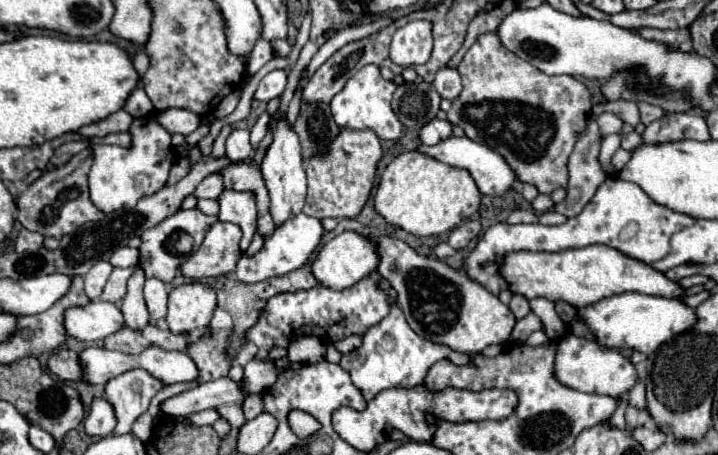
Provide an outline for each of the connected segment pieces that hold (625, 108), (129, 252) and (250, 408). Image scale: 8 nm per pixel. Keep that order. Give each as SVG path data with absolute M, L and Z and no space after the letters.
M623 101L623 103L619 103L619 117L625 121L625 123L631 123L631 125L637 125L639 123L639 119L641 119L641 115L639 115L639 107L637 107L637 103L633 103L633 101Z
M121 247L113 253L113 257L109 259L109 263L113 267L131 267L139 263L139 251L133 247Z
M249 395L249 397L243 401L243 415L245 415L245 419L247 419L247 421L255 419L261 411L263 411L261 395Z

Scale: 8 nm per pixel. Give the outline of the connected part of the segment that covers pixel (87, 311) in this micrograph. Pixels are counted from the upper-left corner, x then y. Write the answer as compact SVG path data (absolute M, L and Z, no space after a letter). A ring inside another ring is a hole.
M91 301L83 307L69 307L63 313L65 333L77 341L103 341L125 325L123 313L117 305L107 301Z

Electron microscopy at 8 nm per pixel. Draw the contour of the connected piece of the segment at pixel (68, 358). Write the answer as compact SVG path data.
M57 349L47 363L49 371L57 375L63 381L81 381L83 379L83 367L77 361L77 353L69 349Z

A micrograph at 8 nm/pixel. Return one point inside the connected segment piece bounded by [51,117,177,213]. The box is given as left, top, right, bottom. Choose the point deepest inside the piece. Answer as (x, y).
(119, 177)

